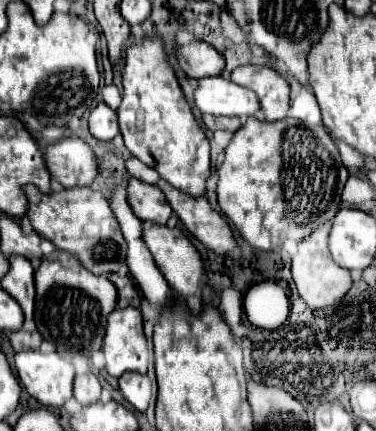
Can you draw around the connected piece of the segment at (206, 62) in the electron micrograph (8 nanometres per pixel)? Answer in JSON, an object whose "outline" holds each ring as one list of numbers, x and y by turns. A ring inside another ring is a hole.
{"outline":[[192,41,178,47,178,63,190,79,216,77,224,71,224,57,204,41]]}

